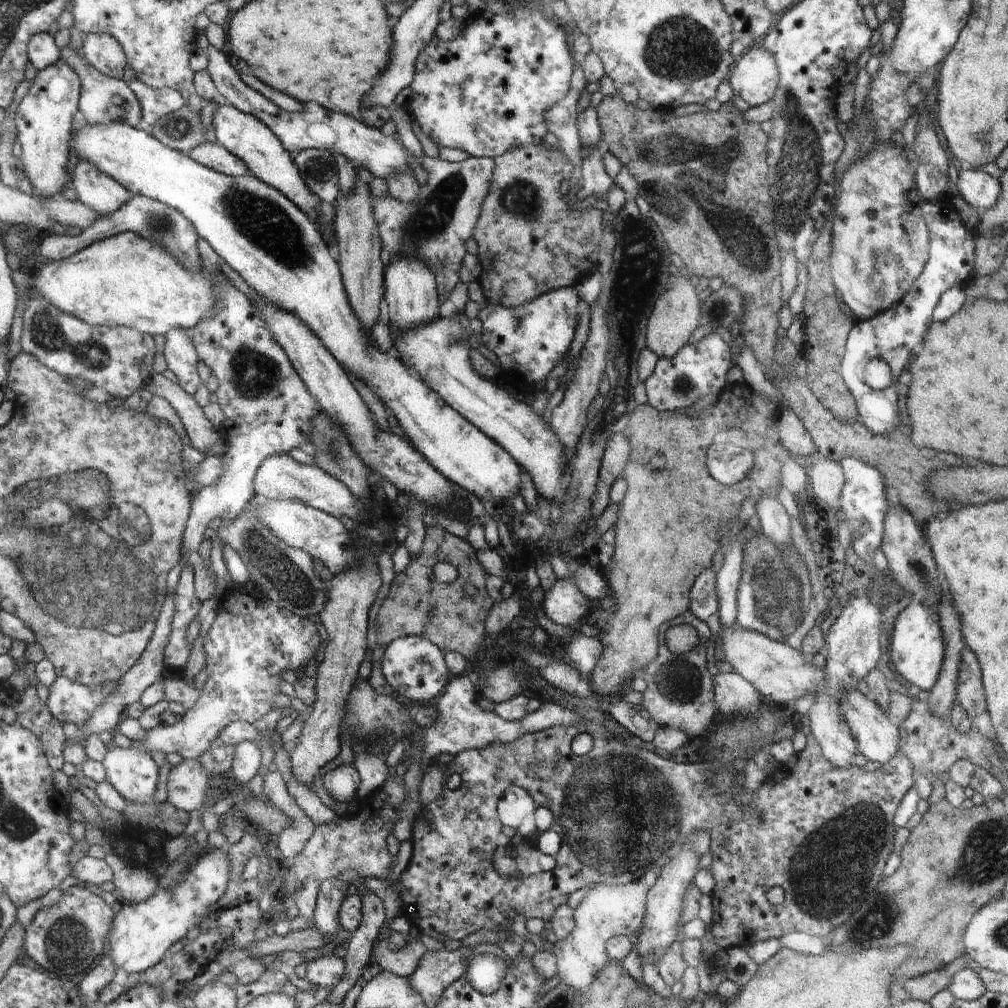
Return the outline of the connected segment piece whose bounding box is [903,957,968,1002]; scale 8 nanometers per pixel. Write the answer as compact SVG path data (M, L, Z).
M968 957L956 958L950 965L946 965L944 969L927 972L908 979L903 989L910 998L929 1002L932 996L938 994L944 988L948 988L951 985L952 977L959 973L960 970L966 969L967 966Z

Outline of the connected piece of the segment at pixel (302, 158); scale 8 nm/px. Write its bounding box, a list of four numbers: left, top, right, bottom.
[294,149,340,204]

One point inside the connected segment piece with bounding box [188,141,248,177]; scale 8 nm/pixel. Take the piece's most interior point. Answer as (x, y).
(217, 156)

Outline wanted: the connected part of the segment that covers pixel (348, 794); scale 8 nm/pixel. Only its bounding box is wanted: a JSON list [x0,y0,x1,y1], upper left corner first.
[324,765,361,803]

